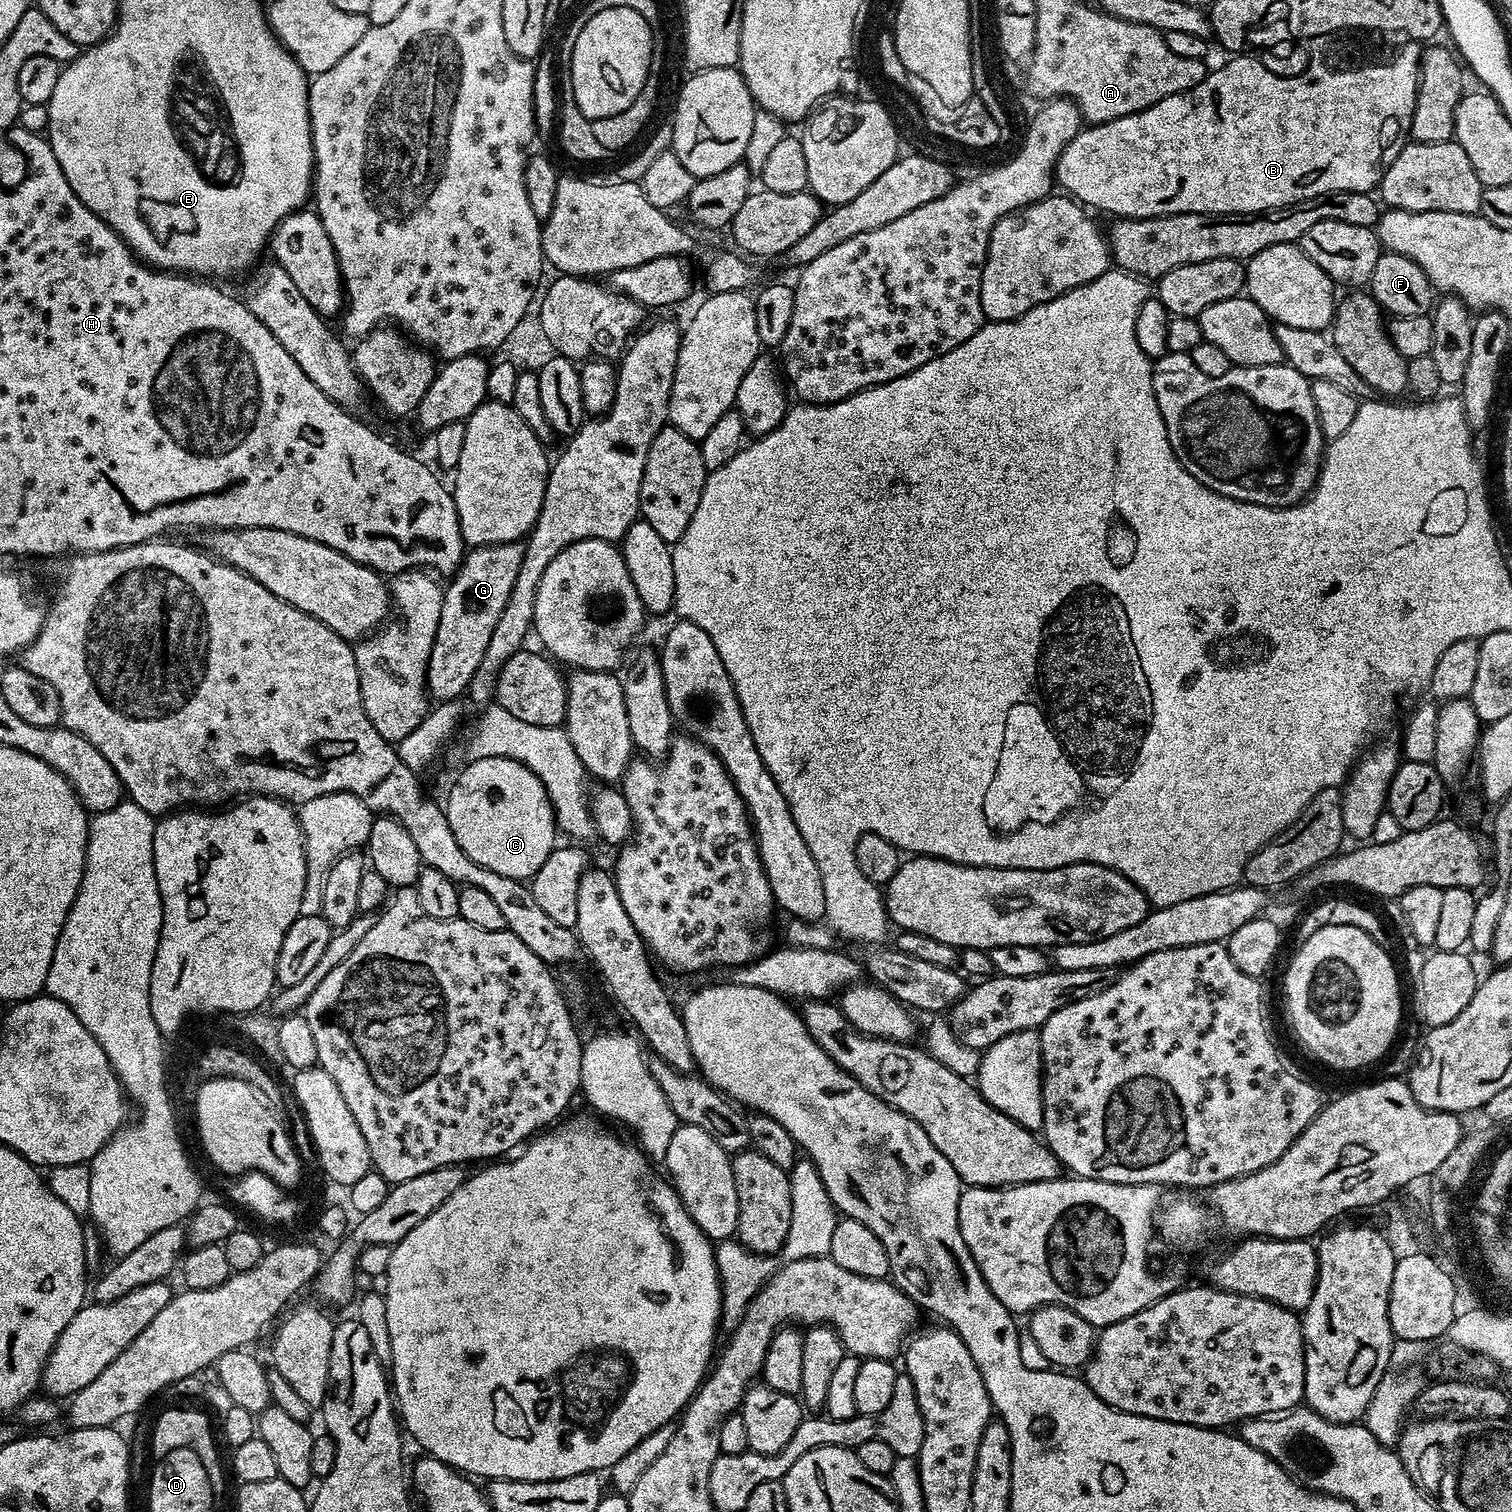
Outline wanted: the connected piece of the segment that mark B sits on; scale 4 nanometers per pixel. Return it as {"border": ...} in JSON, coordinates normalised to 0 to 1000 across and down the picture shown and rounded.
{"border":[[[820,36],[813,42],[810,42],[808,45],[802,44],[799,50],[796,51],[795,54],[792,54],[792,57],[790,57],[784,61],[776,62],[774,65],[769,65],[769,67],[766,67],[763,70],[761,70],[755,74],[750,75],[745,75],[745,78],[737,78],[737,81],[731,81],[731,82],[723,82],[717,83],[712,87],[712,90],[702,99],[702,102],[698,105],[698,110],[697,112],[697,119],[699,122],[701,122],[704,128],[708,130],[710,132],[719,136],[720,138],[728,138],[730,140],[733,140],[735,144],[745,144],[747,146],[757,146],[758,144],[763,144],[764,143],[776,143],[776,142],[782,142],[782,140],[789,140],[790,142],[800,142],[801,143],[825,143],[829,140],[839,140],[841,138],[850,138],[854,135],[861,134],[864,131],[869,131],[872,128],[880,128],[880,127],[903,127],[907,128],[908,125],[912,122],[913,118],[917,115],[917,112],[922,107],[922,104],[925,104],[925,102],[929,99],[929,95],[932,95],[933,91],[933,78],[935,75],[935,67],[937,67],[937,60],[938,54],[934,50],[934,48],[926,48],[926,42],[923,42],[923,45],[907,45],[907,48],[894,48],[894,50],[881,50],[881,48],[878,48],[875,41],[870,41],[863,46],[860,50],[843,50],[837,43],[835,42],[835,39],[831,38],[828,36]]]}

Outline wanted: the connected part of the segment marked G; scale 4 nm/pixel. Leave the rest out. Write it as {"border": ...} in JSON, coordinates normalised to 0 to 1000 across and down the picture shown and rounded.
{"border":[[[344,358],[310,362],[308,364],[304,375],[297,383],[300,384],[294,389],[291,411],[283,436],[282,454],[286,464],[304,464],[309,458],[310,452],[319,440],[319,433],[324,427],[324,419],[327,419],[327,414],[335,403],[346,366],[347,360]]]}

